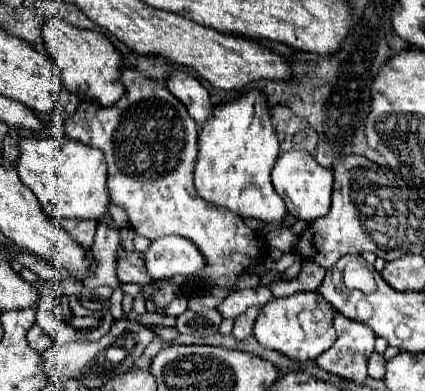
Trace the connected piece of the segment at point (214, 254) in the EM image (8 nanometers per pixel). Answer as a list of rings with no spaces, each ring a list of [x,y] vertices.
[[[123,69],[121,81],[125,85],[125,95],[115,105],[97,107],[95,103],[81,103],[77,107],[77,111],[65,121],[67,137],[103,151],[109,167],[107,185],[109,185],[111,199],[115,205],[127,211],[129,223],[135,229],[135,233],[152,241],[169,234],[193,241],[193,245],[205,257],[205,265],[187,279],[189,287],[199,287],[199,283],[205,289],[235,287],[241,273],[249,271],[253,265],[263,261],[267,253],[263,237],[257,235],[253,229],[249,229],[243,223],[243,219],[231,213],[229,209],[211,205],[205,199],[197,197],[193,189],[193,169],[195,169],[197,151],[199,151],[197,147],[199,131],[195,121],[189,117],[185,105],[181,105],[181,101],[177,101],[177,97],[173,97],[173,93],[165,85],[143,77],[135,69]]]

